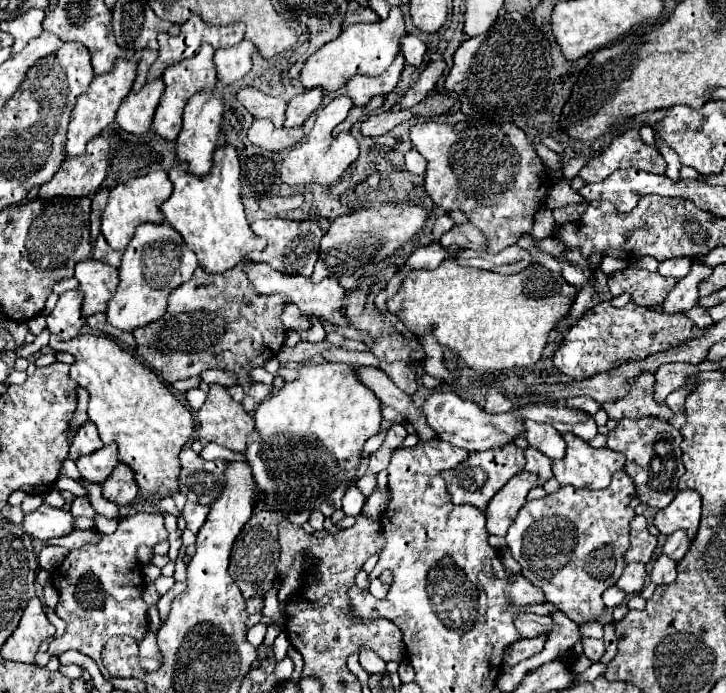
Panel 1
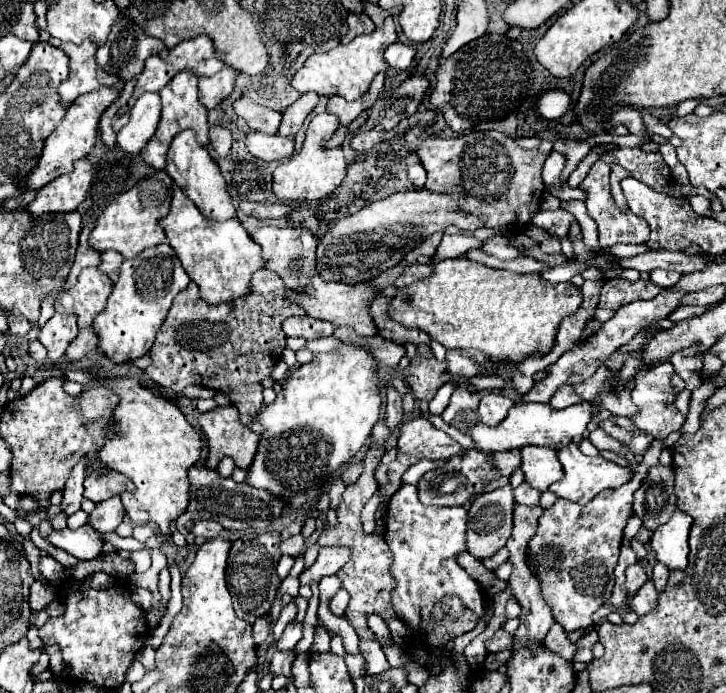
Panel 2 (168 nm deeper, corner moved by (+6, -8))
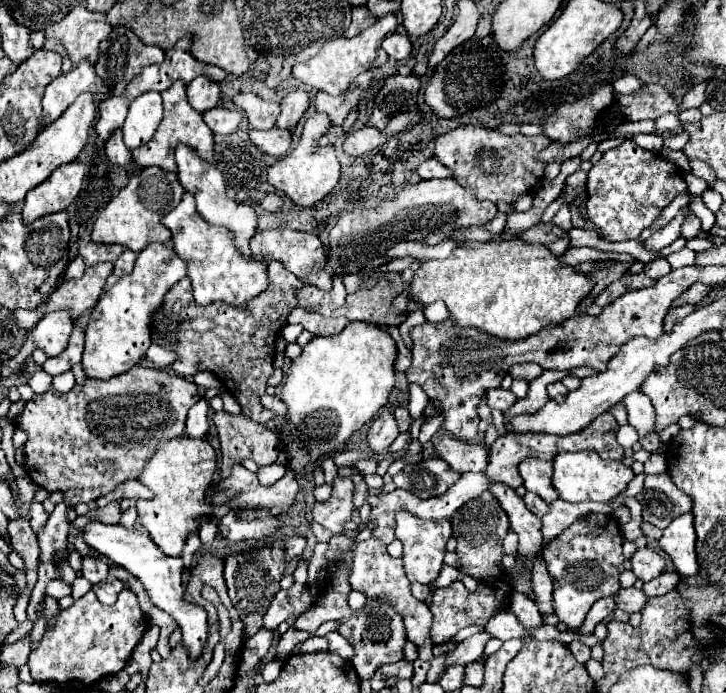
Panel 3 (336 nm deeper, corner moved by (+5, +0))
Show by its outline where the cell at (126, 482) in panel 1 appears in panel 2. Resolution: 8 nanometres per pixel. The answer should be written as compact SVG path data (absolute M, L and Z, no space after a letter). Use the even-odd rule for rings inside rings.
M118 495L98 503L96 509L90 513L90 525L100 533L114 531L122 523L122 519L124 519L124 505Z

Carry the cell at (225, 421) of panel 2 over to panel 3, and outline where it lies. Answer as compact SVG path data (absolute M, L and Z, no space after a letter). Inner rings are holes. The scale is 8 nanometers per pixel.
M217 411L213 415L213 423L217 427L219 433L219 441L221 441L221 477L229 477L231 469L235 463L245 461L245 459L253 459L259 465L273 465L281 453L281 443L275 431L267 429L261 423L249 421L243 415L231 415L227 411Z

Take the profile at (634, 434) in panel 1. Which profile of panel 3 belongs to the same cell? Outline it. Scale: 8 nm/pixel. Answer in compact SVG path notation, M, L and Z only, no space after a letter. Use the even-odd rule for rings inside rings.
M669 473L647 475L645 489L637 493L637 501L643 505L643 521L665 529L675 517L689 513L693 503L681 489L675 487Z

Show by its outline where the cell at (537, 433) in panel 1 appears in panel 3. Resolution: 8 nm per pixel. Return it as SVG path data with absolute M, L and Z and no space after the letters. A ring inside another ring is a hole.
M529 457L519 465L519 473L525 479L525 489L539 495L547 505L559 499L559 491L551 485L551 461Z

